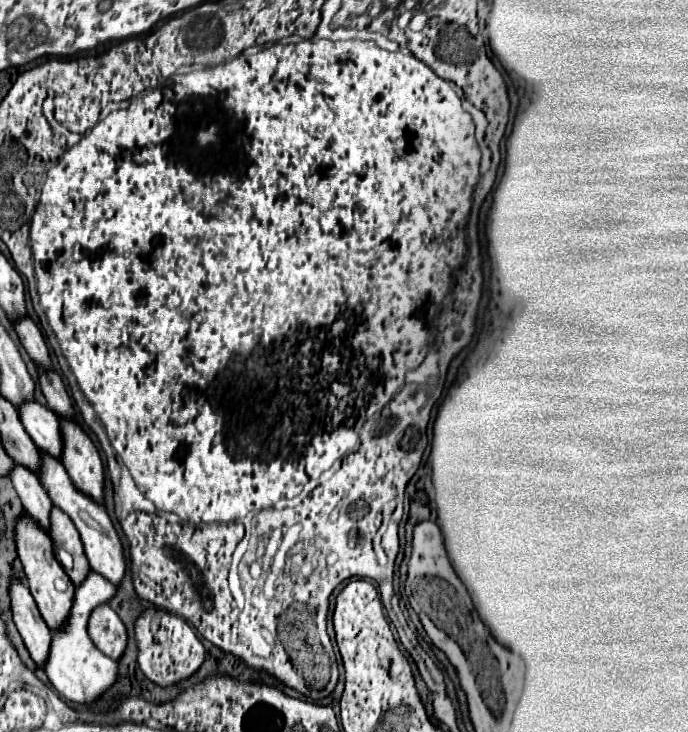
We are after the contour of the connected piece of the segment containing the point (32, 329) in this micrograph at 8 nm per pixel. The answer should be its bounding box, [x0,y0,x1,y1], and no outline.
[14,319,52,367]

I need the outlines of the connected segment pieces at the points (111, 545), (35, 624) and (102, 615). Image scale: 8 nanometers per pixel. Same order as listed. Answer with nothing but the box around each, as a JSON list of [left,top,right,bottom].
[[38,451,126,585],[10,577,50,667],[88,605,126,661]]

